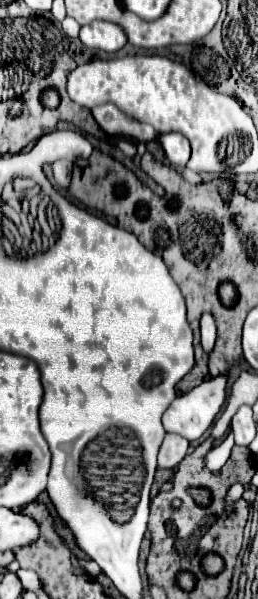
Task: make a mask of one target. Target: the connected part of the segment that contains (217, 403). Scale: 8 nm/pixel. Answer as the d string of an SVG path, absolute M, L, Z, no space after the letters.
M221 374L221 376L209 376L205 378L201 384L197 384L195 388L179 394L171 406L163 412L163 426L165 426L165 432L175 432L179 436L185 436L187 440L197 440L205 434L205 430L213 424L215 416L219 414L225 398L227 398L227 374Z

